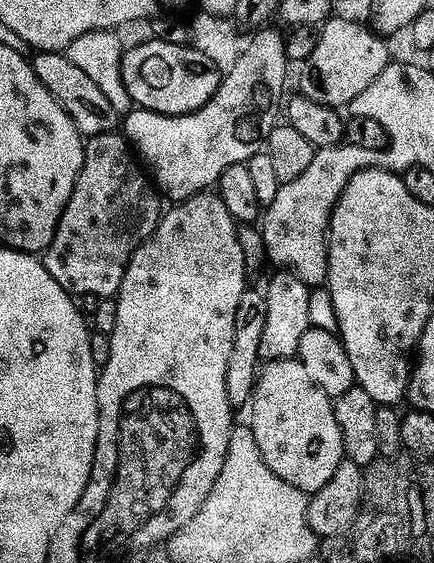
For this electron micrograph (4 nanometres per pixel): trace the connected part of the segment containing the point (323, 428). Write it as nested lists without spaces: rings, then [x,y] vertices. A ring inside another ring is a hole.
[[[298,358],[273,361],[260,370],[255,381],[255,393],[249,404],[250,411],[249,426],[257,441],[257,449],[261,449],[265,465],[269,465],[269,469],[273,469],[281,481],[293,485],[308,497],[329,485],[333,473],[337,473],[345,458],[341,425],[337,425],[333,400],[324,391],[317,389],[317,385],[313,385],[313,377],[309,377],[305,365],[301,365]]]

